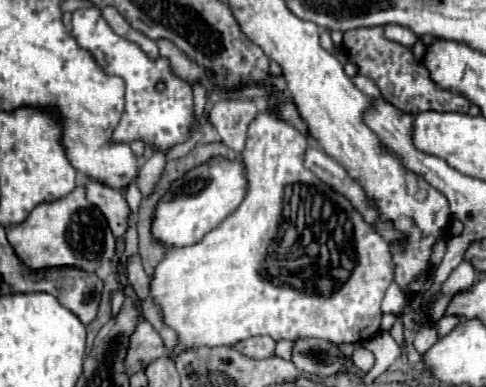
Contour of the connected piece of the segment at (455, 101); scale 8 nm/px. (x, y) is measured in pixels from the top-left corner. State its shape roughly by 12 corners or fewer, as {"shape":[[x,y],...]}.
{"shape":[[382,27],[346,31],[342,47],[384,99],[410,115],[466,113],[412,51]]}

